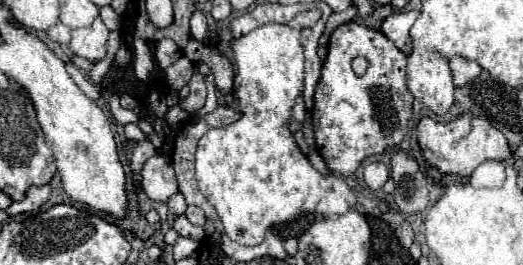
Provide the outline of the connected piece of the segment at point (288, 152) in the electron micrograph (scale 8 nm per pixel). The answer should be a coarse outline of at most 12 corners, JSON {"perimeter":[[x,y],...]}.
{"perimeter":[[300,32],[230,40],[242,116],[196,148],[198,188],[232,242],[300,214],[346,214],[288,128]]}

